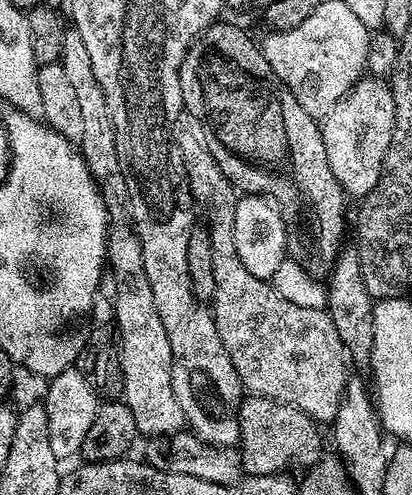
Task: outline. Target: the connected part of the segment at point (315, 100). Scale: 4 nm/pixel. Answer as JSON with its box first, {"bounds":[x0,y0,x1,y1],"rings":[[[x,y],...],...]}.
{"bounds":[262,18,370,118],"rings":[[[348,18],[345,21],[345,24],[309,22],[302,26],[294,26],[294,30],[269,31],[268,37],[262,40],[264,57],[266,62],[270,62],[270,70],[278,74],[278,78],[287,86],[290,94],[298,98],[298,106],[302,106],[302,110],[306,110],[306,114],[310,114],[313,118],[323,118],[330,110],[334,110],[336,103],[360,81],[366,72],[364,63],[370,30],[357,20]]]}

